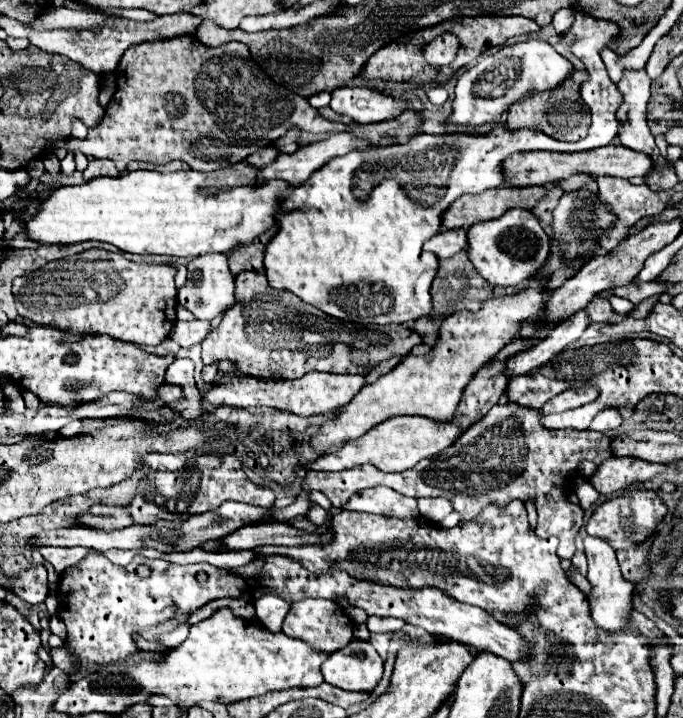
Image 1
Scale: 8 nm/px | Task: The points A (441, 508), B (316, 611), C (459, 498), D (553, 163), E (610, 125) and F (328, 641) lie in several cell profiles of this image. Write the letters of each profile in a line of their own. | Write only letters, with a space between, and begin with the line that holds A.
A
B F
C
D
E

